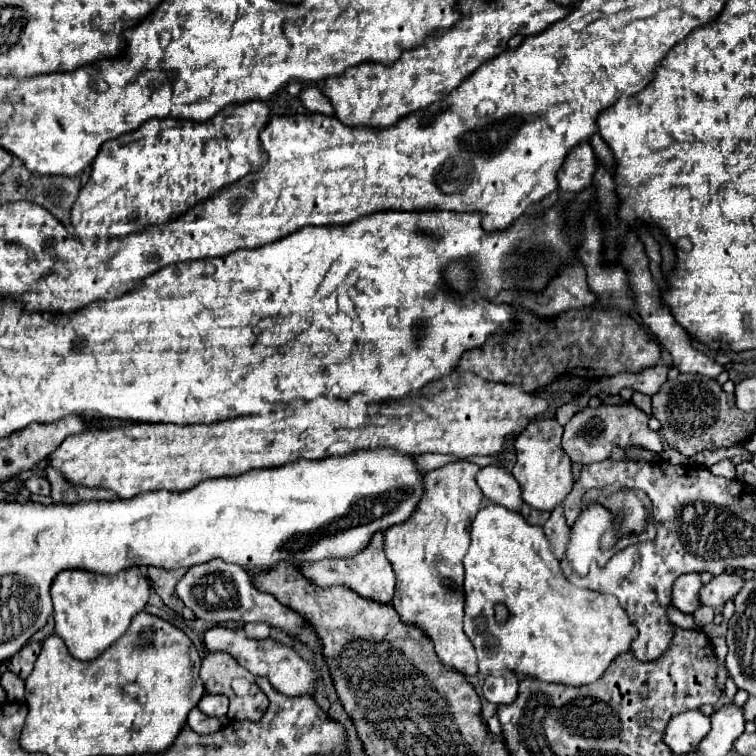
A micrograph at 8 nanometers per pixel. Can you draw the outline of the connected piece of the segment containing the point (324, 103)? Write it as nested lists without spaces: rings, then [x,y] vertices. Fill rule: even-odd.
[[[315,86],[305,88],[305,90],[299,94],[299,100],[303,102],[303,106],[305,106],[309,112],[319,112],[319,114],[327,114],[327,116],[333,114],[331,102],[329,102],[329,100],[321,94],[321,90],[317,90]]]

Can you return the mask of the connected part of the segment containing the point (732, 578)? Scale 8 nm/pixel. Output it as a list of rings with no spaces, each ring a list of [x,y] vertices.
[[[733,572],[719,574],[709,584],[705,584],[701,588],[699,604],[701,606],[709,606],[713,610],[719,610],[719,608],[725,606],[727,600],[733,600],[739,594],[741,586],[743,586],[743,578],[741,576],[737,576]]]

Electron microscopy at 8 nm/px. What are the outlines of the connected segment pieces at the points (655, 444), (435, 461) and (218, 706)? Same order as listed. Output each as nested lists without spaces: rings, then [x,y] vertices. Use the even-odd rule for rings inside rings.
[[[625,402],[617,406],[585,408],[567,422],[565,432],[563,432],[563,450],[573,462],[581,462],[581,464],[593,464],[593,462],[607,460],[615,446],[623,450],[635,446],[635,448],[643,448],[643,450],[659,454],[663,452],[661,436],[659,432],[649,430],[647,422],[649,422],[649,416],[643,410],[639,410],[633,402]]]
[[[425,454],[425,456],[415,456],[413,462],[417,466],[419,472],[427,472],[427,470],[433,470],[433,468],[439,468],[447,462],[455,460],[453,456],[443,456],[443,454]]]
[[[205,694],[201,698],[201,702],[197,704],[197,708],[207,714],[207,716],[227,716],[227,708],[229,708],[229,700],[223,694]]]

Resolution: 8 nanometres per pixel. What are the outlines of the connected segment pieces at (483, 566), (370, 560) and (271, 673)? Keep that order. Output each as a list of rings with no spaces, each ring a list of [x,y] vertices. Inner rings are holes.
[[[485,504],[479,510],[479,514],[475,516],[473,524],[471,524],[471,544],[469,544],[469,550],[465,554],[463,565],[465,571],[463,583],[463,589],[465,590],[463,628],[465,634],[469,636],[469,640],[473,642],[475,650],[477,650],[479,672],[483,676],[501,676],[501,674],[505,674],[505,670],[513,670],[517,674],[533,676],[533,678],[539,678],[539,680],[545,680],[545,682],[559,682],[559,684],[569,684],[569,686],[583,686],[583,684],[591,684],[591,682],[599,680],[603,676],[603,672],[607,670],[607,666],[611,664],[611,660],[617,658],[619,654],[627,652],[631,640],[635,638],[635,628],[631,624],[631,618],[619,606],[619,602],[613,596],[605,596],[605,594],[599,594],[595,590],[583,590],[583,588],[577,588],[577,586],[569,584],[567,578],[563,576],[561,568],[559,568],[557,558],[551,552],[551,546],[549,546],[549,542],[547,542],[547,538],[543,534],[543,528],[541,526],[527,524],[525,518],[521,514],[517,514],[517,512],[511,512],[511,510],[501,508],[501,506],[495,506],[495,504]],[[495,604],[503,604],[509,610],[509,618],[507,618],[505,624],[499,624],[495,620]]]
[[[379,534],[371,536],[367,548],[363,548],[363,552],[359,552],[357,556],[327,558],[327,560],[321,560],[315,564],[299,564],[299,570],[303,572],[305,578],[309,578],[313,584],[317,584],[321,588],[331,588],[331,586],[341,584],[377,604],[391,604],[391,600],[395,596],[395,570],[385,556],[383,536],[379,536]]]
[[[215,626],[211,630],[205,632],[205,638],[203,638],[205,646],[209,652],[217,652],[217,650],[223,650],[223,652],[229,652],[231,656],[235,656],[243,668],[247,668],[251,674],[255,676],[265,676],[271,686],[281,692],[281,694],[287,694],[287,696],[299,696],[299,694],[313,694],[313,686],[315,686],[315,674],[311,670],[311,666],[301,660],[293,648],[281,644],[281,642],[275,642],[275,640],[249,640],[245,636],[245,632],[241,628],[237,630],[229,630],[225,626]]]

